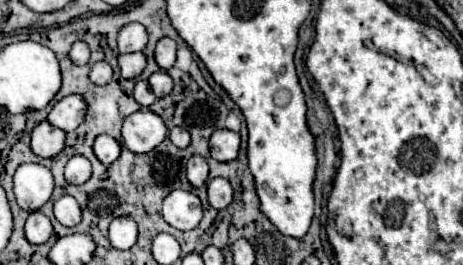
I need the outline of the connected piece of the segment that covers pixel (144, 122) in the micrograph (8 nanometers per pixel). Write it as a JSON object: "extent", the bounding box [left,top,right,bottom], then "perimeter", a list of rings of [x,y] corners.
{"extent":[122,110,168,154],"perimeter":[[[152,110],[130,114],[122,126],[122,138],[128,150],[140,154],[154,150],[168,134],[164,120]]]}

